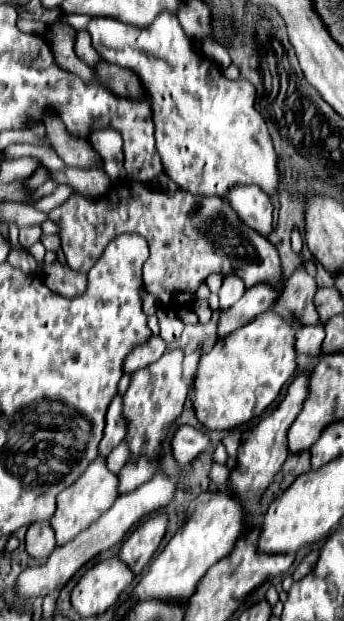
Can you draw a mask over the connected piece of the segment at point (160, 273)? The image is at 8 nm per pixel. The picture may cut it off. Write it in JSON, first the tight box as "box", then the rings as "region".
{"box":[49,182,285,308],"region":[[[121,182],[113,188],[109,196],[99,200],[87,200],[79,194],[71,194],[71,198],[65,204],[50,212],[49,219],[61,228],[59,236],[63,242],[63,254],[67,258],[67,264],[77,272],[89,272],[97,262],[97,258],[101,258],[105,246],[117,234],[125,234],[125,232],[141,234],[147,240],[151,252],[143,265],[145,290],[151,292],[165,308],[181,308],[191,304],[195,300],[195,292],[199,284],[213,272],[221,272],[223,276],[237,274],[247,288],[259,282],[269,282],[271,286],[277,286],[279,294],[281,290],[285,290],[285,276],[283,276],[283,266],[277,248],[265,236],[245,226],[237,218],[237,212],[229,206],[229,202],[219,196],[189,194],[187,190],[179,190],[175,196],[169,196],[163,190],[157,190],[155,186],[149,184]]]}

